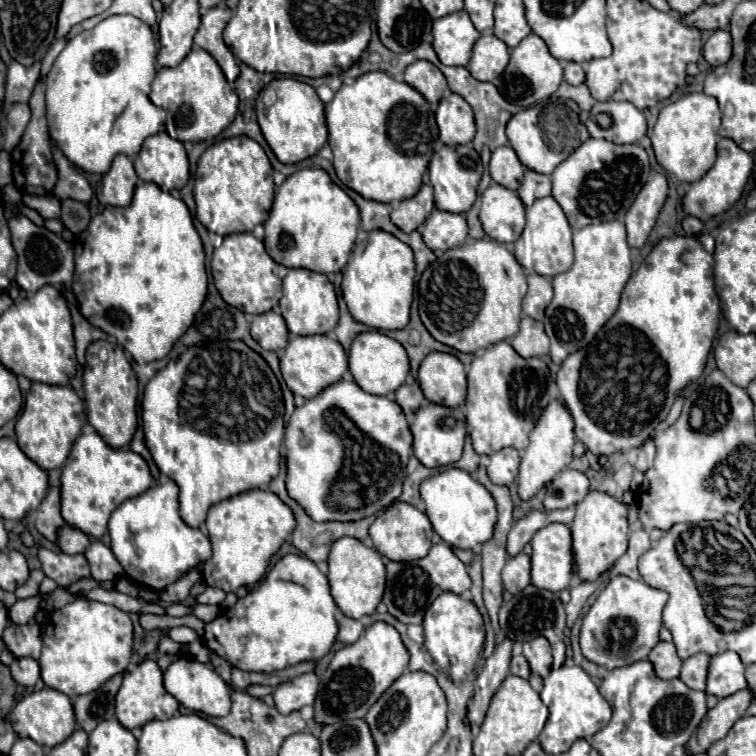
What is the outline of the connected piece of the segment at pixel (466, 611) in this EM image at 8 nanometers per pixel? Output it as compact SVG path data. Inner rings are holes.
M442 593L426 611L424 621L424 647L434 663L452 679L468 679L478 663L484 645L484 623L476 605L460 599L454 593Z

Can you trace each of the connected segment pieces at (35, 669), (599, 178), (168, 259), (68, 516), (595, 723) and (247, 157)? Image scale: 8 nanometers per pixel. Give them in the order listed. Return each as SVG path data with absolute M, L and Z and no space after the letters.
M28 657L14 659L12 665L10 665L10 671L12 671L14 681L20 683L20 685L24 685L24 687L32 687L40 679L40 667L38 667L38 663L34 659L28 659Z
M590 137L550 175L552 197L566 213L572 229L582 229L586 225L612 219L622 221L638 191L644 187L648 175L648 155L640 145L616 145L604 139Z
M140 181L128 207L106 207L94 215L88 229L74 237L74 263L72 291L78 299L80 313L96 329L116 337L138 365L164 359L172 345L188 331L206 299L204 247L190 211L182 199L164 193L156 183Z
M98 433L80 435L64 463L60 475L60 513L66 525L80 529L82 533L102 539L108 531L110 513L130 497L144 493L152 483L146 461L134 451L110 449Z
M562 665L560 669L552 669L550 675L544 679L540 697L550 709L548 721L538 735L538 743L544 747L544 751L548 751L548 755L560 755L568 751L568 747L578 739L592 739L596 731L608 725L612 715L608 701L600 695L588 673L578 665Z
M246 135L210 145L198 161L194 199L198 221L212 233L248 233L264 223L274 201L272 165L264 149Z

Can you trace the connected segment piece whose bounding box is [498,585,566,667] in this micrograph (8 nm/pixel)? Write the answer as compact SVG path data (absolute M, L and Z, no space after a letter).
M528 585L522 593L514 595L510 601L506 601L500 607L498 613L498 621L500 621L500 631L504 633L504 637L512 639L512 641L528 641L528 639L536 639L540 635L544 635L550 645L552 645L552 653L554 653L554 665L560 667L564 663L564 631L566 631L566 613L564 613L564 605L558 599L556 593L538 589L534 585Z

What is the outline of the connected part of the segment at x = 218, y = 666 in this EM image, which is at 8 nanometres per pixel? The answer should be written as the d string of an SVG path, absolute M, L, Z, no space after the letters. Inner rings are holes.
M215 653L211 655L211 665L215 666L216 672L222 677L222 679L229 685L231 682L231 672L233 667L229 663L218 657Z

